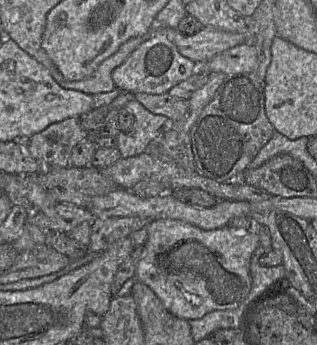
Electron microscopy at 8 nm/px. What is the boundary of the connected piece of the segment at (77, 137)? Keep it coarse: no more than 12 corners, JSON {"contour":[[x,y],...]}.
{"contour":[[79,117],[52,123],[20,143],[44,165],[66,168],[89,137]]}

